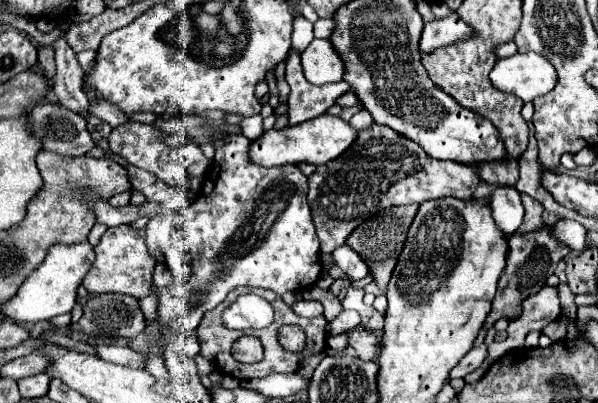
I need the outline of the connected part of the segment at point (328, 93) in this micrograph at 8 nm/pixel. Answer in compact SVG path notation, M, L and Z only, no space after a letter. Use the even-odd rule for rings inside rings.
M296 50L290 52L290 58L286 62L286 82L290 84L290 96L288 96L290 124L300 124L304 120L312 120L324 114L342 94L352 90L348 88L348 84L344 84L344 80L326 86L310 84L304 78Z

